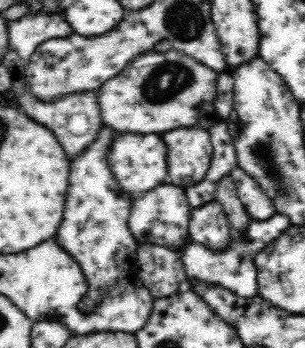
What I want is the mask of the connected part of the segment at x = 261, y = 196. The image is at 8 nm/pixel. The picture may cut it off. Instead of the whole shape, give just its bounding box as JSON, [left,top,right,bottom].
[230,167,276,219]

